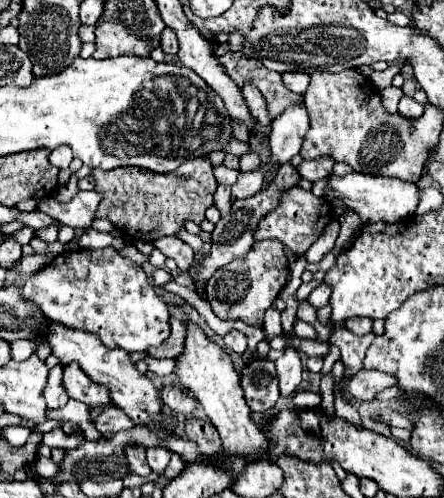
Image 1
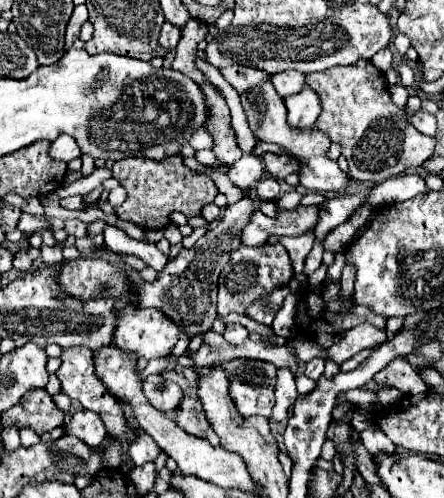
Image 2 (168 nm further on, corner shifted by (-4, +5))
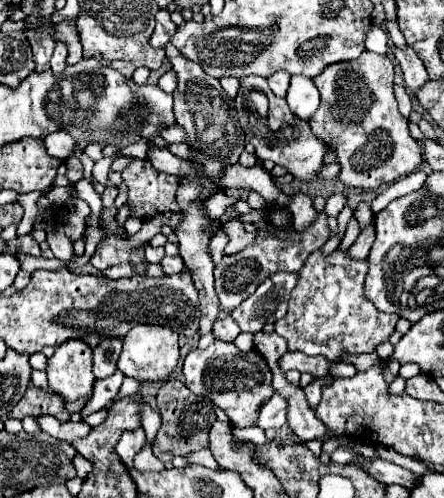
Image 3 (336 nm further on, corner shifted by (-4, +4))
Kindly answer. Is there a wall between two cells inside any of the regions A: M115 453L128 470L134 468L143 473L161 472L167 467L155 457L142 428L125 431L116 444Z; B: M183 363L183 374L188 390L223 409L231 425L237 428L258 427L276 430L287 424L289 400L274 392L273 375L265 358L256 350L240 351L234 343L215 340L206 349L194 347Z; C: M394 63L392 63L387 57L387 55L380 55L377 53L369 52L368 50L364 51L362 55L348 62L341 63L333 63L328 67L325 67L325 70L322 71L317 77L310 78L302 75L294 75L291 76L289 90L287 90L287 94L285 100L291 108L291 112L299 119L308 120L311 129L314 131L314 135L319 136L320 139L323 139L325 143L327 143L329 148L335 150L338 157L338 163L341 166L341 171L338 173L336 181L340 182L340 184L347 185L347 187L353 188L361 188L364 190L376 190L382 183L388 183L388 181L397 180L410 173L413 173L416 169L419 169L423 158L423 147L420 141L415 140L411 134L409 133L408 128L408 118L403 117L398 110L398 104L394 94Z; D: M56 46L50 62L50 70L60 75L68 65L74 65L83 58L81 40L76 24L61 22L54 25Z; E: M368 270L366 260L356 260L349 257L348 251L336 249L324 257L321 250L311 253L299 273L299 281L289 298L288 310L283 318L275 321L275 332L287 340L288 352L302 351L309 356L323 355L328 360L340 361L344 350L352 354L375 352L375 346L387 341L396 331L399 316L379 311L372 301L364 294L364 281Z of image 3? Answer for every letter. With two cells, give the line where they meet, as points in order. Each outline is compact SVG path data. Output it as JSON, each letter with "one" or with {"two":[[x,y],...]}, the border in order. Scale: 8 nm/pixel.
{"A":{"two":[[147,442],[134,456],[131,464],[132,467]]},"B":{"two":[[274,392],[260,407],[256,423]]},"C":{"two":[[313,78],[312,81],[319,94],[319,103],[309,120]]},"D":{"two":[[56,41],[61,40],[66,45],[66,62],[68,64]]},"E":"one"}

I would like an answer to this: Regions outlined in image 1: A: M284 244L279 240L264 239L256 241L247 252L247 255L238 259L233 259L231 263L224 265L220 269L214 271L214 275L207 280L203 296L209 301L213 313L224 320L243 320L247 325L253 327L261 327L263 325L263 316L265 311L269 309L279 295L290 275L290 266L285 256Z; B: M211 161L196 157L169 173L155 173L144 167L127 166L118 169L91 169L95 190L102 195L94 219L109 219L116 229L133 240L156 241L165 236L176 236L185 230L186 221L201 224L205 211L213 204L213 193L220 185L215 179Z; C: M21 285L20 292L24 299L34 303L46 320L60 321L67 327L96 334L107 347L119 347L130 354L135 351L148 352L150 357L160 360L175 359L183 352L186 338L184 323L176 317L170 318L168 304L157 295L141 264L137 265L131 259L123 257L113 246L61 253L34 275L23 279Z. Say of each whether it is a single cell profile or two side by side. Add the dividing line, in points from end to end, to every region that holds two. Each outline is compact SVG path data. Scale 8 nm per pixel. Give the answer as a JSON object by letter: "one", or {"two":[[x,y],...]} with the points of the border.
{"A":"one","B":"one","C":{"two":[[170,318],[169,334],[159,344],[147,351]]}}

